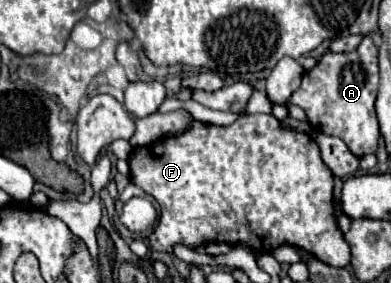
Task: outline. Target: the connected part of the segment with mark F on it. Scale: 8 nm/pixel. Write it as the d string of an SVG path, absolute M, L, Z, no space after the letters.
M240 115L228 127L218 127L218 125L210 125L210 123L202 123L202 121L190 121L186 131L182 131L180 135L168 135L168 139L162 137L150 145L134 147L130 157L128 157L128 165L130 165L130 173L128 173L130 181L134 185L138 185L142 191L146 191L148 195L152 195L162 209L158 227L148 237L152 251L164 251L164 253L172 255L174 245L178 245L178 243L186 245L190 249L196 249L204 243L228 243L228 245L244 245L256 255L266 255L266 253L272 253L274 249L278 249L280 245L286 243L286 245L292 245L292 247L298 247L298 249L312 253L316 259L320 259L332 267L348 267L350 265L350 247L348 247L348 243L346 243L346 239L344 239L344 235L336 223L336 217L334 217L334 205L332 205L332 199L334 199L334 195L332 195L334 181L332 179L334 177L332 177L332 171L324 165L324 161L320 157L320 149L308 133L300 133L300 131L284 127L274 115Z

